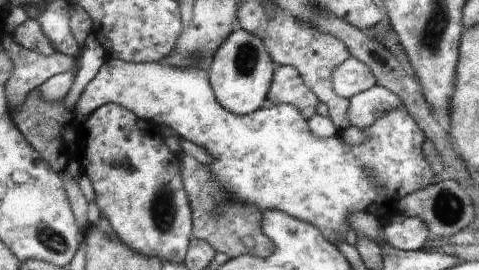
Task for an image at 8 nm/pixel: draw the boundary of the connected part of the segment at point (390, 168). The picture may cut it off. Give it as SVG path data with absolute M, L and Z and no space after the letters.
M107 58L106 62L100 67L98 74L84 87L80 98L77 100L76 106L74 106L74 120L72 125L77 128L84 123L97 108L100 108L108 103L114 103L122 105L124 108L130 109L132 112L137 113L139 117L145 121L151 122L153 125L166 126L174 129L180 137L194 142L196 146L202 146L206 152L216 158L216 162L213 164L207 164L206 166L215 174L215 179L225 188L225 191L233 198L238 199L239 203L252 203L257 207L261 208L261 212L264 213L268 210L278 209L284 211L286 214L293 216L295 219L303 220L314 224L315 227L320 229L320 232L334 244L334 230L340 231L345 238L346 232L351 229L349 223L346 220L346 216L350 212L372 212L375 216L386 216L389 215L391 218L394 214L397 214L397 206L401 197L408 194L412 194L414 191L422 190L426 187L426 184L432 180L432 165L429 164L426 154L424 154L424 133L420 130L420 127L414 122L414 119L409 115L409 112L405 110L404 106L399 111L389 111L384 118L379 118L371 125L370 128L362 129L368 136L369 141L363 145L348 144L342 136L334 135L332 138L322 139L309 128L308 121L298 112L297 108L291 104L274 104L272 101L267 101L264 106L258 110L251 112L249 115L237 115L230 112L229 109L224 108L221 102L217 99L216 93L213 91L212 84L209 82L209 65L206 59L200 59L196 64L192 63L188 66L175 67L167 65L166 63L129 63L121 61L120 59Z

